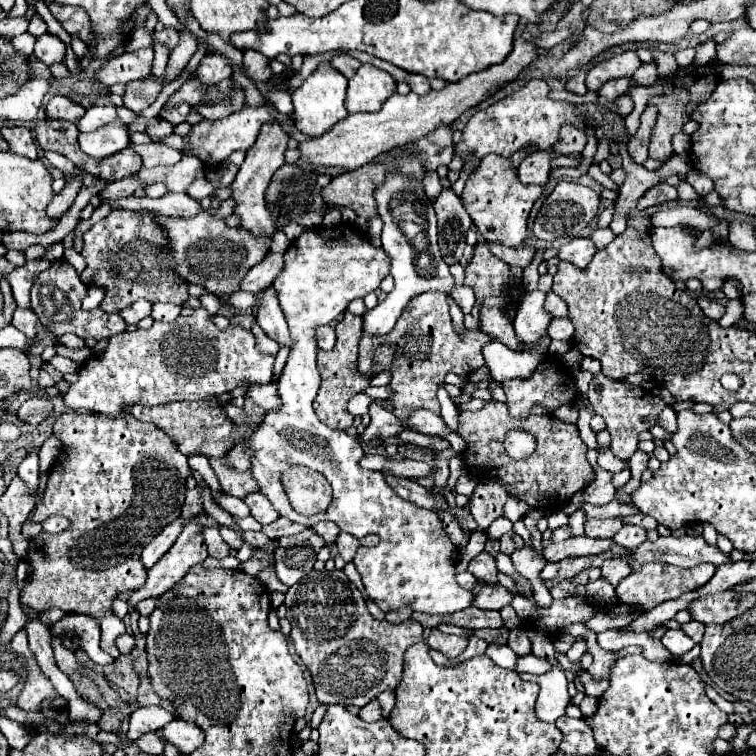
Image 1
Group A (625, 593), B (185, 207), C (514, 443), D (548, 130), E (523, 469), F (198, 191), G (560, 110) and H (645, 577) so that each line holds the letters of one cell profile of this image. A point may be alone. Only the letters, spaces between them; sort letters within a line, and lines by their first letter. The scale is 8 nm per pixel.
A H
B
C
D G
E
F

